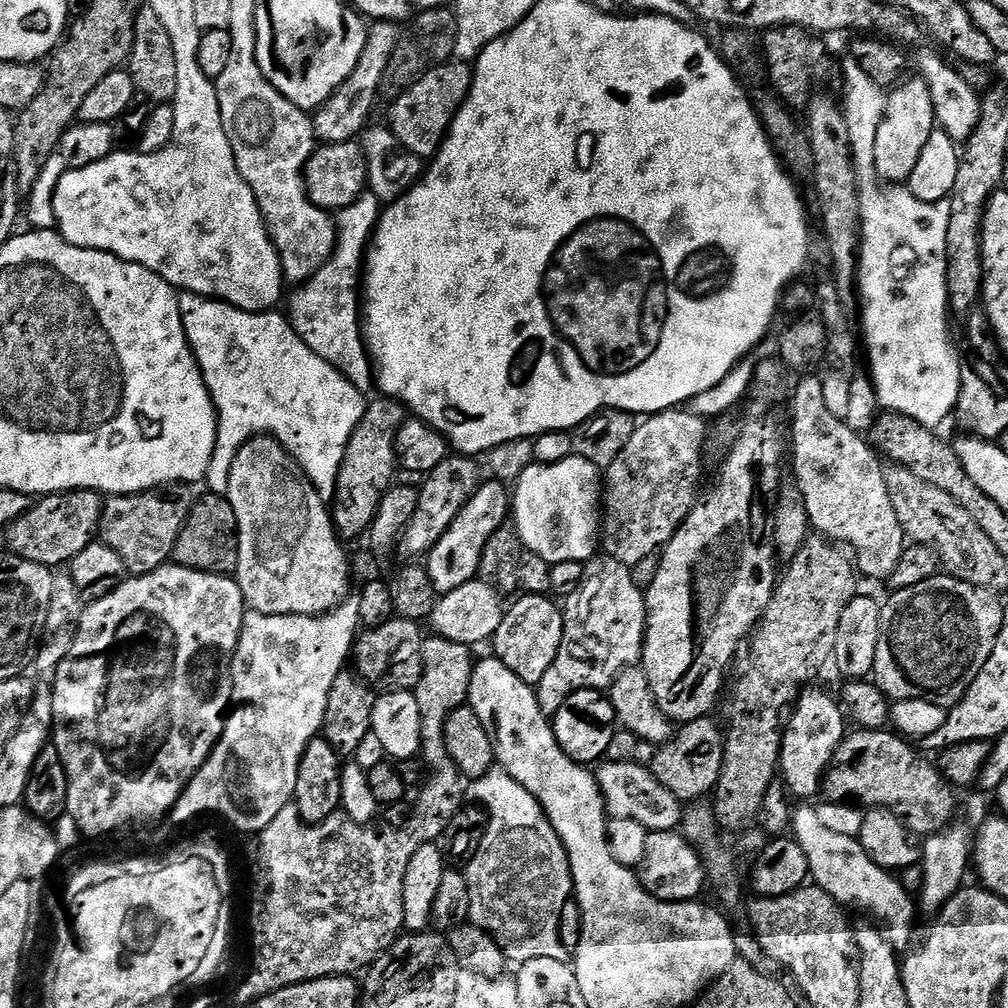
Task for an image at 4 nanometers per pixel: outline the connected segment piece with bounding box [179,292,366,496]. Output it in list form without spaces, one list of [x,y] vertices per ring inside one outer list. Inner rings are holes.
[[[180,292],[180,317],[184,323],[184,332],[188,336],[188,345],[191,346],[192,352],[196,356],[196,360],[200,364],[200,373],[204,375],[204,384],[208,388],[208,392],[212,395],[212,405],[216,408],[216,445],[214,446],[214,454],[212,461],[208,467],[208,474],[206,477],[207,491],[213,496],[224,496],[228,491],[228,479],[230,478],[230,466],[234,466],[234,458],[238,454],[238,450],[247,440],[252,439],[253,436],[272,436],[280,445],[287,450],[290,455],[296,459],[300,469],[303,470],[305,476],[308,478],[308,483],[312,485],[317,493],[325,494],[331,493],[336,486],[337,474],[340,473],[340,467],[344,461],[344,456],[348,452],[348,443],[354,434],[354,430],[358,426],[358,422],[364,417],[364,410],[366,407],[366,396],[363,391],[360,391],[339,372],[330,362],[324,361],[314,354],[302,342],[302,338],[298,336],[288,323],[287,315],[281,314],[279,311],[269,310],[266,312],[244,312],[240,308],[235,308],[232,304],[225,304],[223,300],[213,300],[207,296],[196,296],[192,292]]]

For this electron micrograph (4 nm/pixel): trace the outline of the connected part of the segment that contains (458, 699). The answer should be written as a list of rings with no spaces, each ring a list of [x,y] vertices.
[[[429,635],[424,642],[424,673],[416,684],[414,693],[421,714],[421,738],[419,755],[424,758],[424,764],[432,771],[432,781],[420,792],[420,801],[413,803],[410,810],[415,812],[416,820],[425,829],[449,827],[450,822],[463,807],[466,788],[457,770],[456,763],[446,750],[444,727],[448,715],[458,707],[463,707],[467,701],[467,690],[473,670],[474,657],[471,647],[448,641],[439,635]]]

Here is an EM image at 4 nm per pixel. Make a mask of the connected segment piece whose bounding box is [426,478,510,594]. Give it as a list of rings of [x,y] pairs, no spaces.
[[[485,479],[468,501],[461,506],[460,512],[453,518],[449,528],[426,553],[429,580],[437,593],[457,590],[464,583],[477,579],[482,550],[490,534],[494,534],[494,530],[505,527],[510,516],[510,492],[500,484],[503,483],[499,479]]]

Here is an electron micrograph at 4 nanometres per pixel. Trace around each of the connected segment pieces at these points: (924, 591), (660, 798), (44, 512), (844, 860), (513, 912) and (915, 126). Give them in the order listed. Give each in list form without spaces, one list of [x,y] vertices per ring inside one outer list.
[[[951,574],[931,576],[909,588],[897,588],[891,595],[892,597],[878,609],[880,618],[878,622],[878,650],[874,650],[874,666],[872,667],[875,685],[889,701],[921,700],[922,702],[930,702],[934,706],[942,706],[950,710],[964,697],[966,690],[974,682],[974,678],[978,678],[982,666],[986,666],[986,662],[994,650],[996,639],[1002,630],[1002,622],[1006,619],[1006,612],[1004,612],[1003,606],[1000,605],[1001,597],[995,592],[989,592],[986,588],[979,588],[965,580],[957,580]]]
[[[605,761],[599,765],[596,772],[600,795],[605,802],[605,811],[613,819],[632,819],[642,825],[647,831],[675,831],[684,820],[683,803],[672,791],[666,790],[653,773],[638,762]]]
[[[87,490],[45,495],[37,499],[13,524],[7,525],[8,544],[12,547],[9,549],[30,562],[59,569],[97,539],[101,507],[101,497]]]
[[[815,807],[796,808],[792,816],[792,832],[803,853],[806,854],[808,869],[813,883],[842,905],[854,904],[870,910],[882,923],[886,924],[884,934],[895,949],[900,950],[912,928],[912,918],[916,912],[915,899],[894,878],[887,869],[877,866],[862,849],[857,837],[836,834],[819,822]]]
[[[499,766],[493,767],[492,771],[487,772],[481,780],[471,781],[470,796],[477,805],[482,806],[483,811],[486,813],[486,823],[480,837],[480,844],[475,847],[475,851],[472,852],[470,859],[466,864],[466,866],[468,866],[468,870],[466,869],[468,882],[466,909],[467,919],[471,921],[471,923],[476,924],[482,930],[489,932],[498,942],[500,949],[511,957],[511,959],[513,956],[513,958],[516,959],[516,962],[533,960],[535,956],[567,961],[569,959],[570,952],[569,949],[568,952],[564,949],[564,944],[560,941],[560,915],[563,914],[564,907],[567,906],[568,900],[570,904],[570,897],[574,892],[572,886],[572,871],[570,870],[570,862],[568,861],[566,850],[562,846],[562,842],[558,838],[558,834],[554,830],[554,826],[546,818],[544,807],[536,801],[534,794],[530,794],[530,790],[526,790],[521,784],[514,782],[514,778],[510,778],[510,774]]]
[[[922,78],[905,79],[887,93],[884,117],[876,130],[874,158],[877,174],[887,183],[898,184],[907,181],[926,142],[937,127],[934,102],[930,98],[928,84]]]

